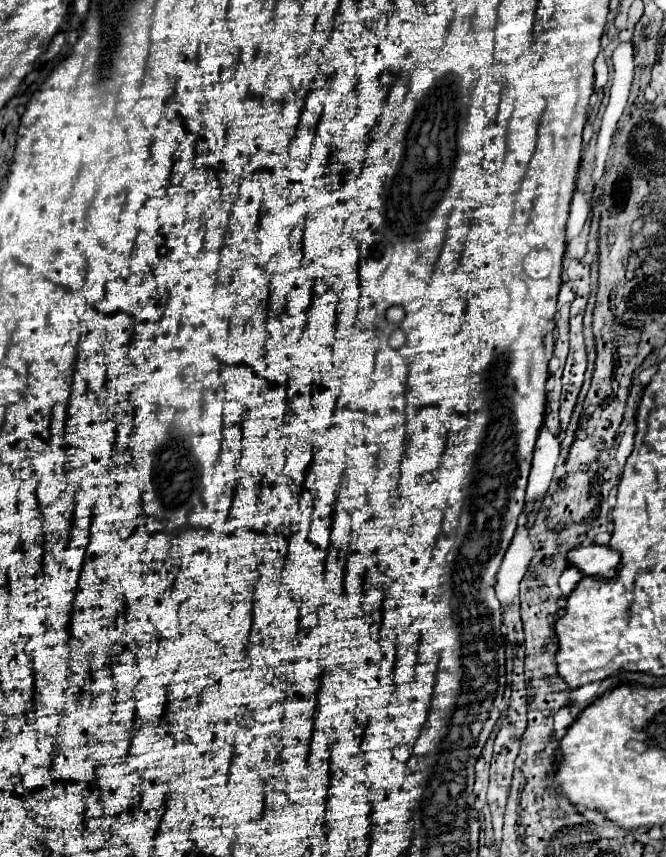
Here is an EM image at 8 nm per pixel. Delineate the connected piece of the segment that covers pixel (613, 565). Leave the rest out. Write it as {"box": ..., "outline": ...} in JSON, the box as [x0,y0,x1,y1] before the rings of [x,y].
{"box":[568,545,620,577],"outline":[[[602,545],[574,547],[568,551],[568,563],[584,575],[614,577],[618,573],[620,555],[618,551],[612,551],[610,547],[602,547]]]}

